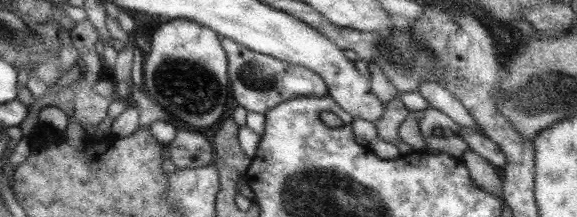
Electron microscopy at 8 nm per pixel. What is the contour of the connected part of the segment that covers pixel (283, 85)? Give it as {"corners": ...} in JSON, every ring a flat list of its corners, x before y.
{"corners":[[222,36,218,41,227,59,230,95,246,111,264,113,283,101,300,96,328,96,323,79,313,71,256,53]]}

